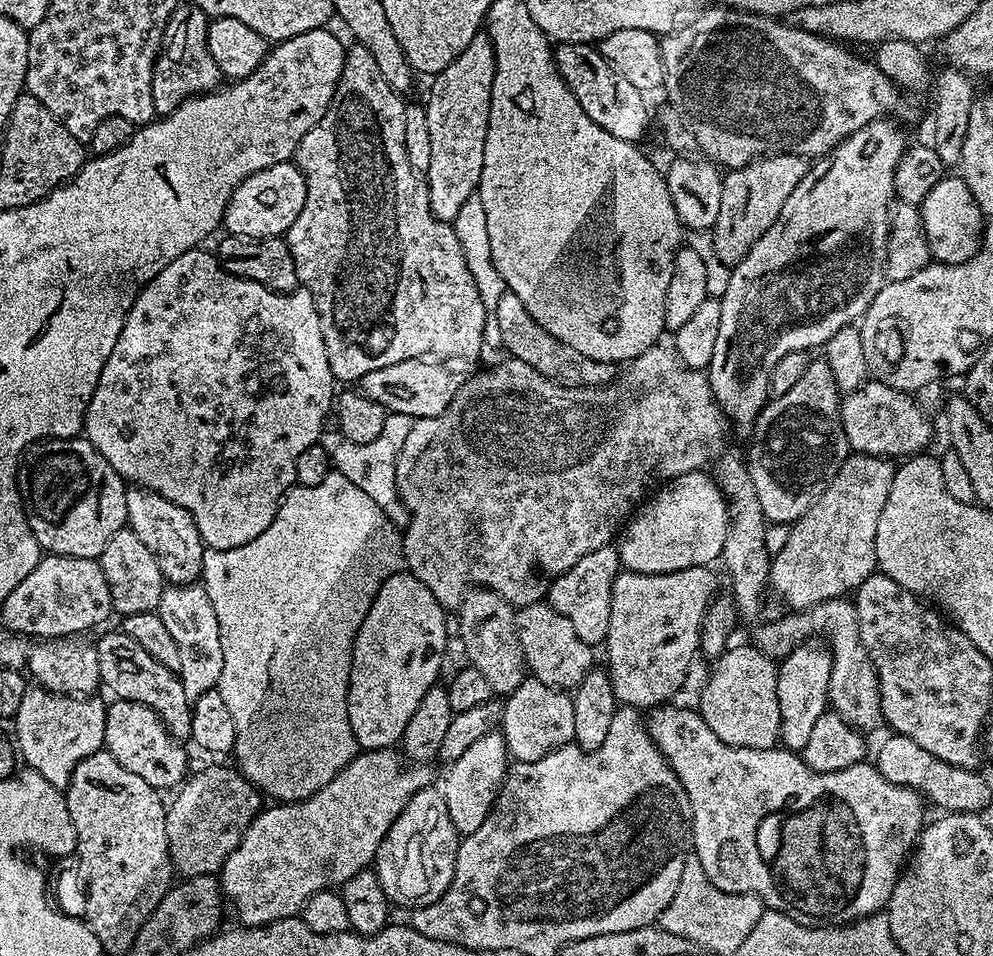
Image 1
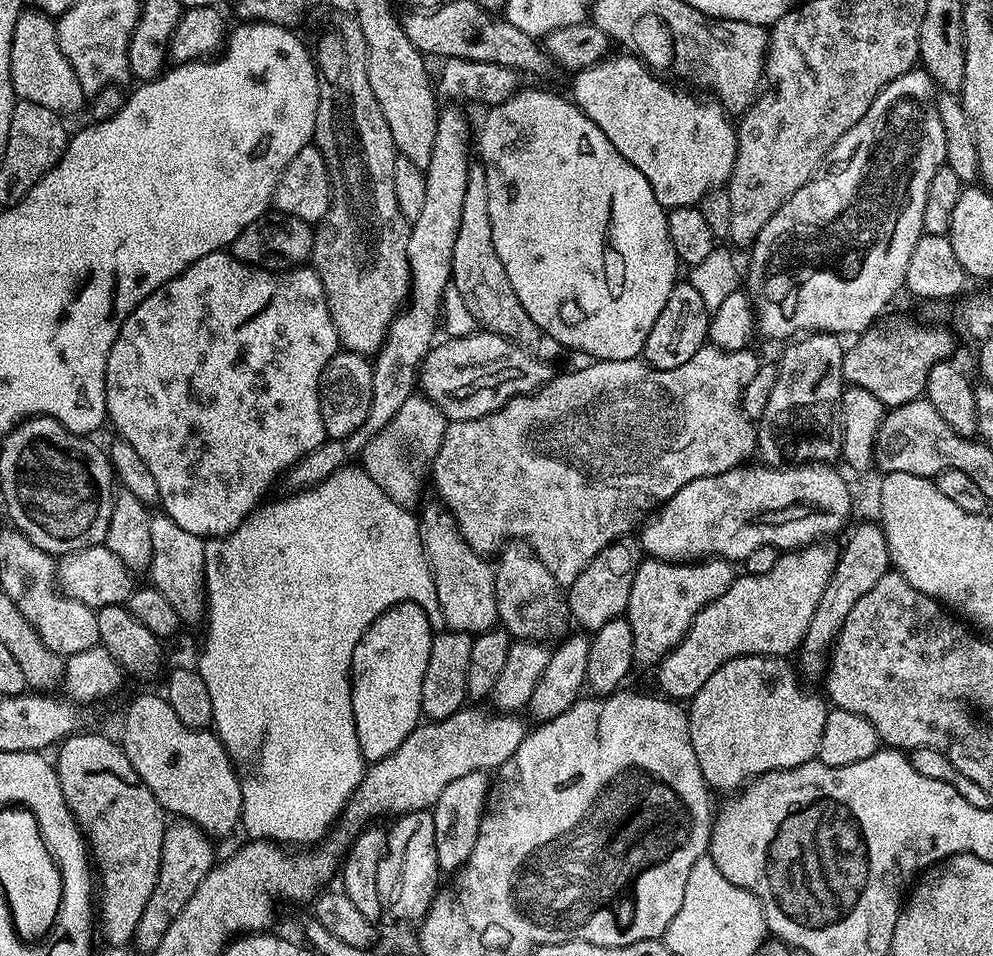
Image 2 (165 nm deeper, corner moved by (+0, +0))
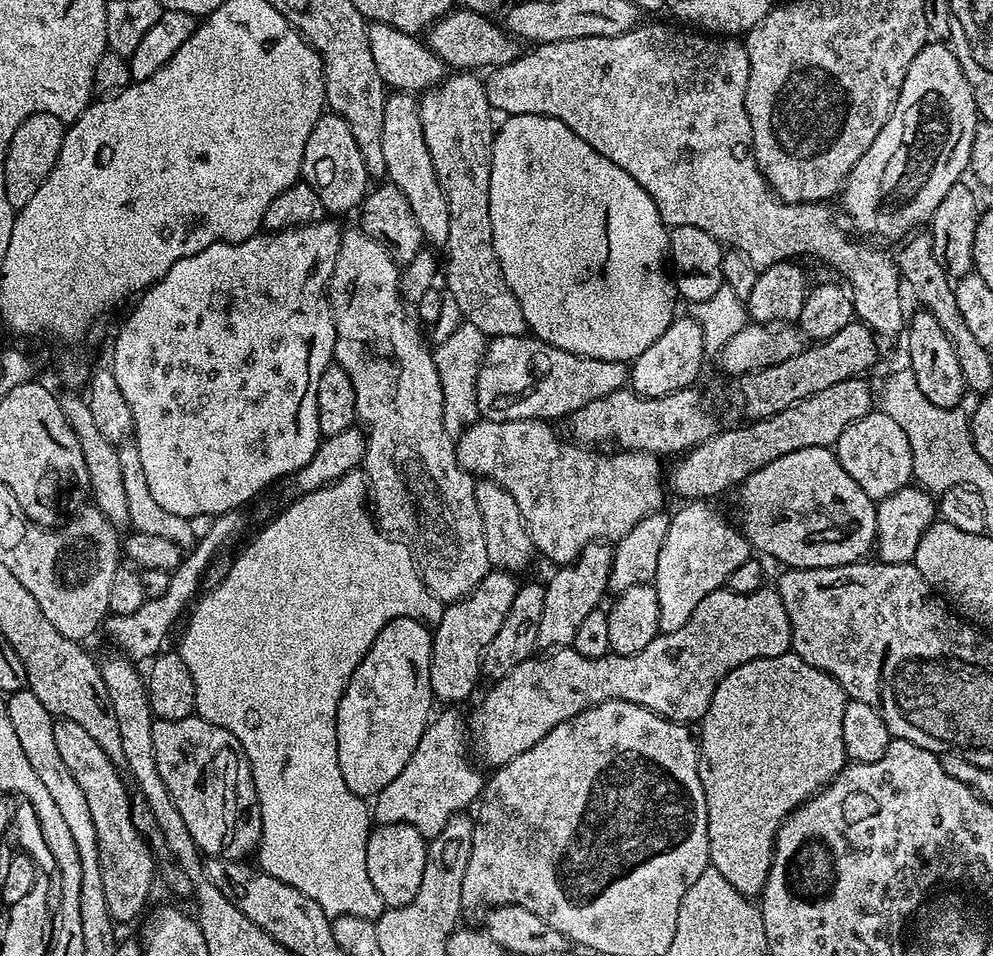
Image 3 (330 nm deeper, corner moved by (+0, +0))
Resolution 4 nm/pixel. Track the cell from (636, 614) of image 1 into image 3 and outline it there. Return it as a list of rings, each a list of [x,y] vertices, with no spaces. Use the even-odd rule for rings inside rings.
[[[688,502],[671,513],[666,542],[658,550],[658,570],[654,587],[658,594],[660,632],[673,632],[698,610],[698,602],[727,585],[730,574],[753,555],[754,549],[735,523],[727,524],[724,516],[708,502]]]

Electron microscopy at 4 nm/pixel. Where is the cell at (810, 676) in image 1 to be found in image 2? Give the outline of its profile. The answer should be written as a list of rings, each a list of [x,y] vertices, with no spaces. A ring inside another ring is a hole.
[[[879,523],[860,524],[852,533],[850,532],[847,533],[849,536],[844,548],[842,544],[839,549],[834,574],[830,578],[826,590],[822,590],[822,598],[814,610],[814,618],[810,618],[810,626],[798,649],[798,657],[800,656],[798,668],[805,677],[807,677],[806,675],[823,677],[827,673],[832,645],[837,634],[842,630],[850,610],[854,610],[854,602],[858,602],[858,598],[862,598],[862,594],[874,590],[878,578],[885,576],[892,564],[884,530]]]

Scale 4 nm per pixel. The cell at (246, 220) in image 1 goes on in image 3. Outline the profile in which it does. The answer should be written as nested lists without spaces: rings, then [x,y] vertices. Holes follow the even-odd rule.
[[[325,114],[318,118],[302,154],[300,175],[303,183],[311,186],[318,198],[322,198],[325,213],[348,212],[351,208],[353,211],[363,204],[370,191],[368,167],[362,158],[362,150],[358,150],[358,142],[354,142],[350,126],[341,116]]]

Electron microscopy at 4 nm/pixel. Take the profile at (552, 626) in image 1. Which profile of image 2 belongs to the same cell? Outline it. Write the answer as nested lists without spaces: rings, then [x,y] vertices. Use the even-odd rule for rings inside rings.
[[[505,544],[495,557],[494,571],[496,614],[509,636],[516,640],[549,642],[548,640],[555,641],[565,635],[564,627],[570,624],[570,613],[562,585],[554,578],[554,574],[550,574],[550,570],[546,570],[546,566],[542,566],[542,562],[529,544]]]

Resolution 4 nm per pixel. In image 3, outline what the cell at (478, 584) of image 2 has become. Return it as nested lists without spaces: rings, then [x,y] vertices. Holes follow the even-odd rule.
[[[359,226],[345,227],[341,231],[338,262],[334,262],[334,274],[328,283],[328,302],[332,306],[332,317],[336,323],[334,360],[335,363],[342,366],[342,370],[346,370],[346,374],[350,374],[350,382],[354,382],[356,419],[366,429],[367,440],[362,471],[364,479],[368,482],[374,519],[381,529],[391,530],[393,533],[399,534],[404,543],[411,548],[412,556],[416,559],[416,566],[420,570],[420,577],[423,578],[424,585],[440,600],[455,602],[472,593],[482,582],[482,578],[486,578],[486,574],[490,570],[488,555],[486,554],[486,534],[482,534],[482,514],[478,510],[478,502],[474,498],[476,480],[472,473],[467,472],[458,462],[454,439],[444,429],[443,388],[442,382],[439,380],[438,370],[435,369],[433,349],[424,345],[424,340],[420,337],[420,328],[416,325],[415,318],[408,313],[409,305],[400,294],[400,274],[401,269],[392,261],[388,251],[370,234],[366,234],[363,228]]]

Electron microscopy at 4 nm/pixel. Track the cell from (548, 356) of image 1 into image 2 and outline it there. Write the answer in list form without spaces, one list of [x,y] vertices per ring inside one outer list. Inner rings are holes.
[[[479,162],[469,167],[466,178],[462,222],[458,222],[458,238],[454,238],[451,283],[456,284],[467,309],[483,331],[513,340],[535,360],[556,362],[562,355],[560,343],[550,338],[550,334],[546,334],[546,330],[542,330],[542,326],[526,314],[522,302],[518,302],[518,294],[514,294],[514,286],[510,286],[510,278],[506,278],[506,269],[498,259],[498,250],[494,250],[494,230],[490,230],[490,194],[486,194],[486,174],[483,164]]]

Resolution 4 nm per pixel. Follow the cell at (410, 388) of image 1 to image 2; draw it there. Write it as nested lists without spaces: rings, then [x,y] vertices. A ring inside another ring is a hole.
[[[477,330],[466,337],[445,339],[445,344],[437,343],[424,356],[418,369],[419,391],[436,404],[448,422],[454,420],[473,420],[496,412],[506,402],[516,396],[526,396],[548,383],[554,375],[553,365],[547,360],[535,360],[525,348],[519,348],[513,340],[493,332]]]

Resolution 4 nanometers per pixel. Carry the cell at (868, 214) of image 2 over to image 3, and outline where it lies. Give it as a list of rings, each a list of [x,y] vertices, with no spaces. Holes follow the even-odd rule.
[[[944,42],[925,44],[914,62],[910,62],[910,70],[906,70],[906,78],[890,118],[886,118],[882,130],[878,130],[878,138],[870,142],[870,150],[858,158],[854,170],[850,170],[844,180],[838,200],[844,203],[844,212],[852,219],[851,227],[868,238],[904,238],[915,233],[923,220],[924,223],[931,221],[934,210],[938,210],[938,202],[946,198],[950,186],[961,183],[963,176],[960,175],[969,171],[970,146],[974,142],[977,116],[976,99],[966,82],[966,74],[962,74],[956,53]]]

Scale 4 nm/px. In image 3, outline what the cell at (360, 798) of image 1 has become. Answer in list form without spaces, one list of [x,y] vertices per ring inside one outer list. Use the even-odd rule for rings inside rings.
[[[725,586],[702,598],[702,602],[698,602],[698,610],[690,614],[686,626],[673,632],[660,632],[650,642],[650,646],[646,646],[646,650],[633,656],[609,654],[598,658],[586,658],[578,654],[575,648],[565,646],[547,654],[537,654],[532,659],[514,666],[510,674],[491,685],[492,689],[477,706],[472,720],[470,716],[470,736],[474,741],[474,752],[477,752],[486,763],[492,764],[491,766],[505,764],[518,758],[518,754],[530,750],[530,746],[542,742],[542,738],[546,738],[546,734],[550,734],[554,726],[607,700],[634,702],[654,714],[665,716],[668,720],[691,725],[704,719],[718,682],[722,682],[722,678],[726,678],[730,670],[758,658],[781,656],[791,647],[790,618],[775,587],[765,586],[747,596],[734,594]]]

